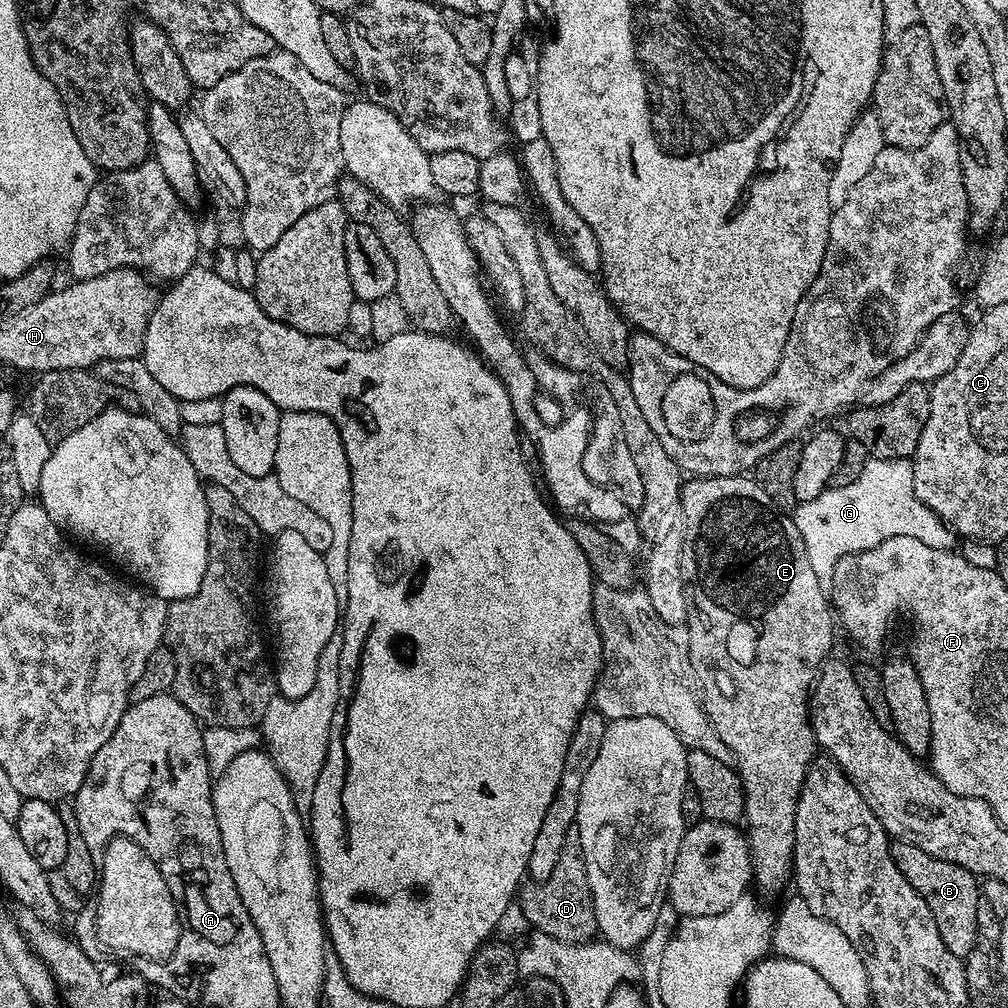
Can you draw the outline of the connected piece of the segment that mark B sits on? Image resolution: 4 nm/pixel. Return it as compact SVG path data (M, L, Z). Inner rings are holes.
M893 839L891 849L894 865L929 906L946 948L952 954L966 958L970 950L974 950L978 938L978 902L982 895L977 877L954 862L926 854L926 850L914 846L908 840Z

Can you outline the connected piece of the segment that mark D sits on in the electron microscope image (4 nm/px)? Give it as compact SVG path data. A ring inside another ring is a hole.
M579 835L568 837L566 846L554 866L554 874L539 882L528 882L518 893L520 909L529 925L551 938L566 944L587 944L597 935L596 907L590 894L590 882L586 878L586 858L582 854Z

